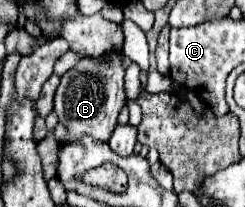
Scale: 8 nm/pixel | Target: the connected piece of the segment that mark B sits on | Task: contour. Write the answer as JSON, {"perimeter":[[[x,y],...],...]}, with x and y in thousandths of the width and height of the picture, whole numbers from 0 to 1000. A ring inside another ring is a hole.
{"perimeter":[[[502,242],[453,251],[453,271],[404,271],[420,309],[396,309],[388,280],[331,280],[306,329],[249,367],[249,406],[224,444],[224,541],[241,599],[273,618],[273,667],[249,696],[298,696],[339,657],[380,657],[404,686],[445,686],[453,638],[478,609],[478,560],[510,512],[510,425],[502,425]]]}

